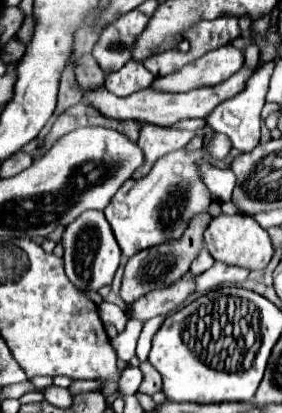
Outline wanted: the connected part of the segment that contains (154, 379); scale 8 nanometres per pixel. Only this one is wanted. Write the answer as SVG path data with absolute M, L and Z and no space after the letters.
M148 361L140 365L140 371L142 371L142 375L144 375L144 381L142 381L138 393L144 393L144 395L150 395L150 397L152 397L154 393L158 393L158 391L162 389L160 373L158 373Z

